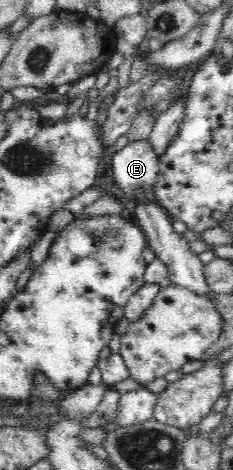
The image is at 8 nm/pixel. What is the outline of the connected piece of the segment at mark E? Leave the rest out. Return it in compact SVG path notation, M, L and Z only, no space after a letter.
M147 141L134 142L113 154L112 171L119 190L138 199L153 194L159 163Z

